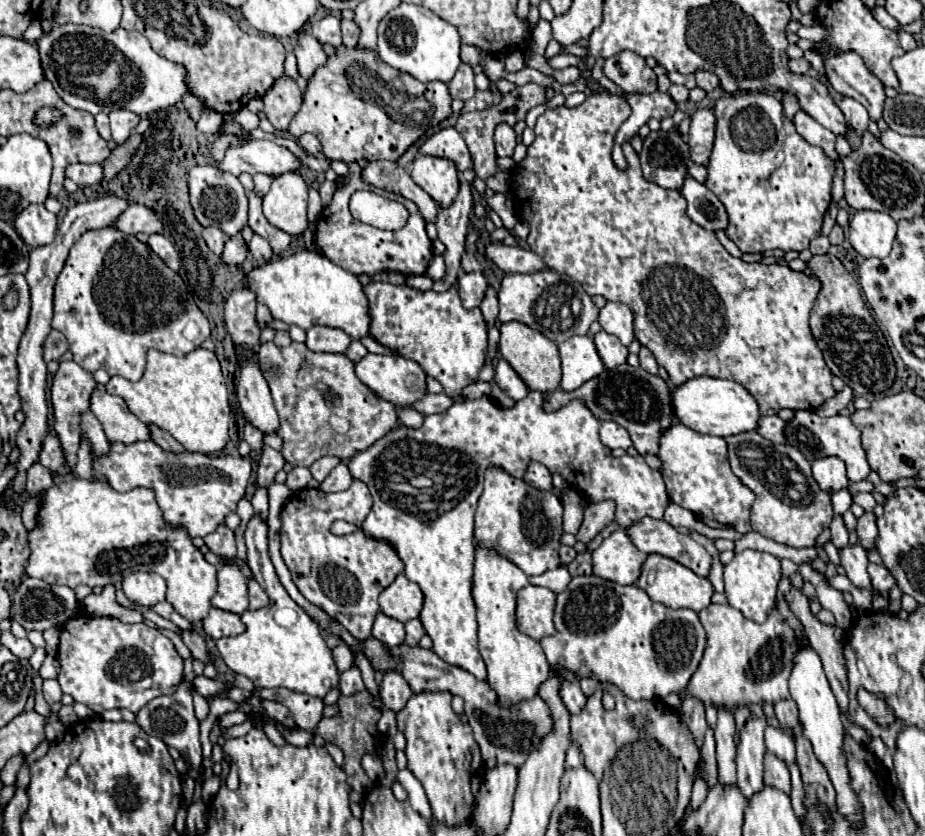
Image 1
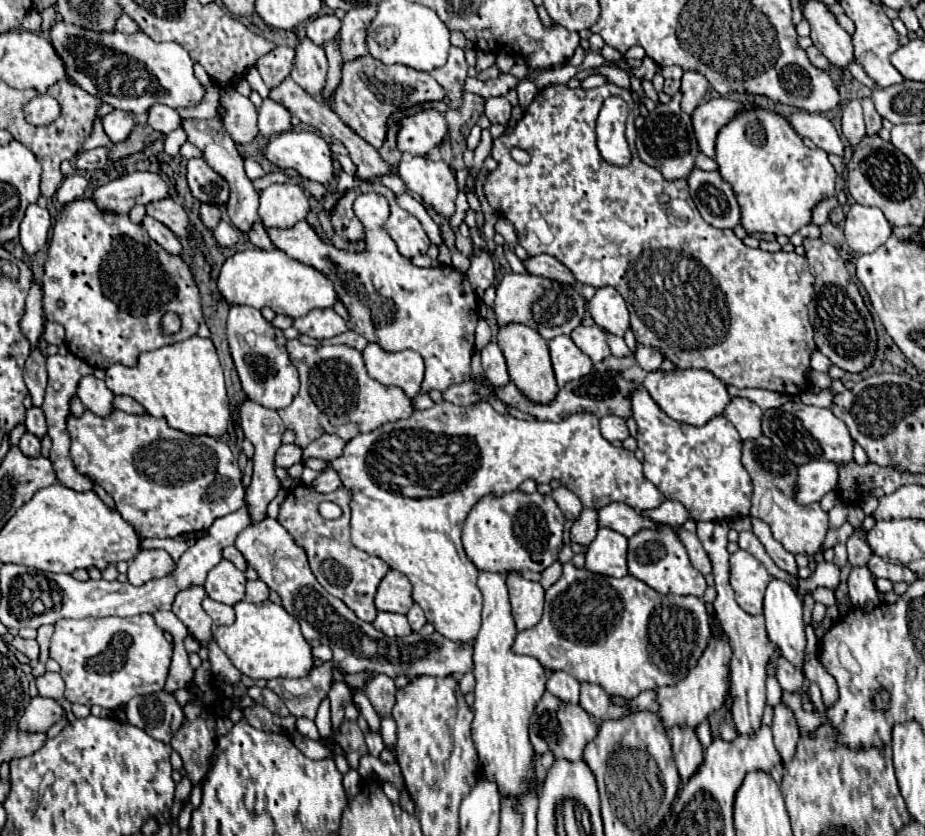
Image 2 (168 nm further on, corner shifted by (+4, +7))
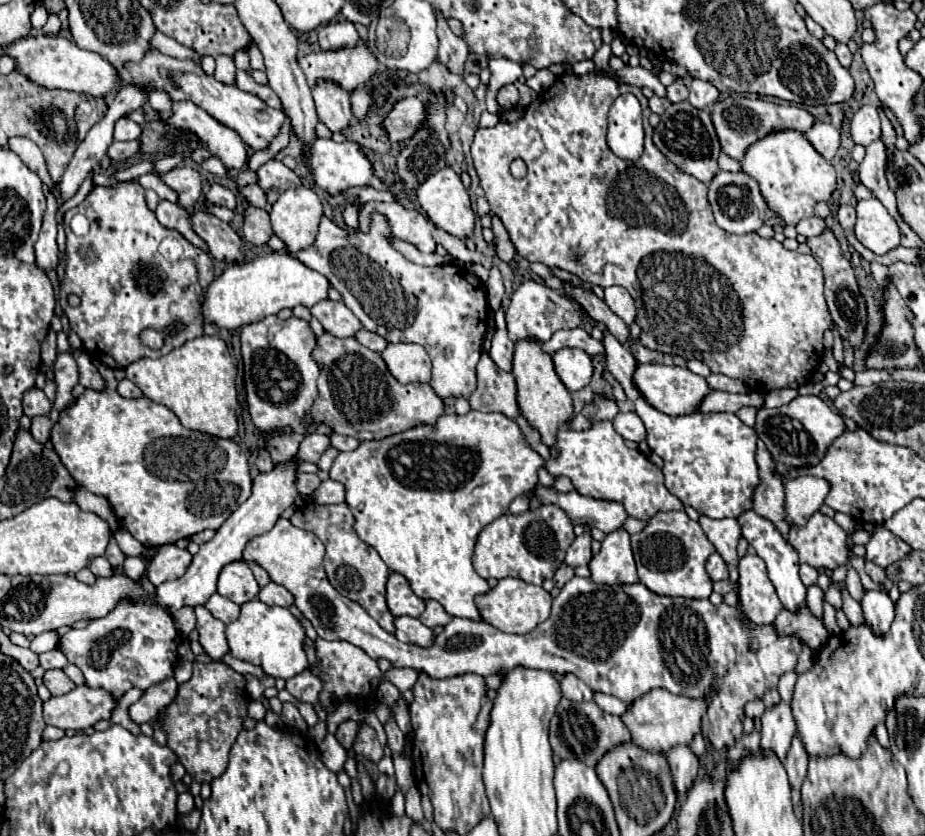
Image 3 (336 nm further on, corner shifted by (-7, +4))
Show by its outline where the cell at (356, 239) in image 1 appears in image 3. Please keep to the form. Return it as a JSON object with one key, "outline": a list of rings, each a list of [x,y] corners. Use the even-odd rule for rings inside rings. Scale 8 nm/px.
{"outline":[[[367,202],[361,206],[359,212],[359,228],[363,232],[369,230],[371,226],[371,216],[379,212],[387,218],[391,234],[399,240],[405,240],[413,244],[419,252],[431,254],[435,252],[435,240],[431,236],[431,224],[429,220],[417,212],[417,210],[407,210],[401,204],[385,204],[385,202]]]}

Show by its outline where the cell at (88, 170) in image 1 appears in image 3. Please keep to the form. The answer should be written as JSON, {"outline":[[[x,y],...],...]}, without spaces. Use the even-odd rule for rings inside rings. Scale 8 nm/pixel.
{"outline":[[[133,140],[133,142],[113,142],[107,154],[111,156],[113,162],[121,162],[135,156],[137,152],[139,152],[139,140]]]}

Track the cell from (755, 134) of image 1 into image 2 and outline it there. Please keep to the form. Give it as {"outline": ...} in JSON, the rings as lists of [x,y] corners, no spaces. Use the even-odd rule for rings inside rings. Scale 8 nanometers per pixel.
{"outline":[[[750,105],[744,111],[736,113],[736,117],[724,125],[716,137],[716,157],[718,173],[732,185],[732,191],[736,193],[738,205],[740,205],[740,225],[746,229],[748,235],[752,233],[772,233],[772,235],[786,235],[792,237],[800,231],[800,227],[810,225],[812,207],[832,197],[836,171],[828,161],[828,153],[822,149],[808,149],[802,143],[802,137],[788,125],[788,121],[772,111],[764,109],[760,105]]]}

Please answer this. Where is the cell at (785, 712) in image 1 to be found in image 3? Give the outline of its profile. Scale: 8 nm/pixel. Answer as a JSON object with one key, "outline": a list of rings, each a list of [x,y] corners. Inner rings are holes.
{"outline":[[[795,736],[793,744],[791,744],[789,752],[787,752],[787,758],[783,762],[783,766],[785,766],[787,774],[789,774],[791,788],[801,788],[801,784],[803,784],[803,780],[807,776],[807,760],[809,760],[809,756],[807,756],[801,740],[799,740],[799,736]]]}

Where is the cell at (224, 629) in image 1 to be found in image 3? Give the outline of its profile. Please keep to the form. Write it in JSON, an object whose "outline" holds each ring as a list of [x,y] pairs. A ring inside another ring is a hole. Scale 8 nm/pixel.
{"outline":[[[217,592],[203,604],[203,608],[207,608],[223,624],[229,624],[229,622],[239,618],[239,606],[233,600],[229,600],[225,596],[219,596]]]}

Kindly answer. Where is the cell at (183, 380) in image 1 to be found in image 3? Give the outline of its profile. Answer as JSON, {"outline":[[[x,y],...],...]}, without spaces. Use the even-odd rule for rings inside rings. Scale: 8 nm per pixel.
{"outline":[[[199,336],[195,340],[187,340],[183,346],[171,350],[167,356],[161,356],[155,360],[141,358],[133,362],[129,368],[125,368],[125,372],[127,372],[127,378],[135,382],[147,398],[173,410],[185,428],[199,430],[217,438],[233,438],[237,434],[238,423],[235,412],[239,402],[235,386],[236,367],[233,366],[227,344],[219,336]]]}

